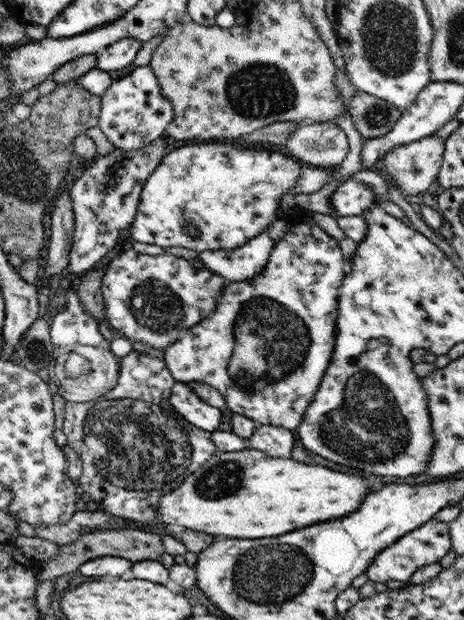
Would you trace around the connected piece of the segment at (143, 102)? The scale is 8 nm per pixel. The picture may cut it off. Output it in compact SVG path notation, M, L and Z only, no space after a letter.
M132 67L114 75L111 85L100 95L97 125L112 146L131 151L147 147L153 139L163 136L172 117L171 104L162 96L151 68Z

